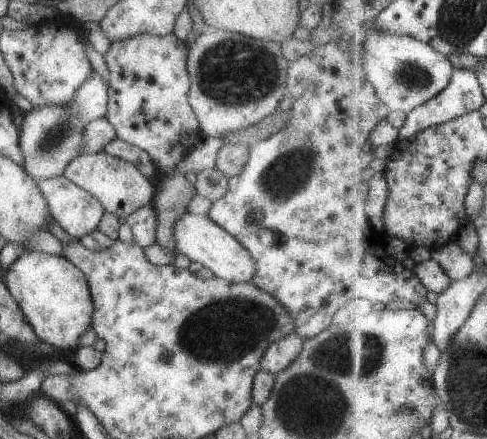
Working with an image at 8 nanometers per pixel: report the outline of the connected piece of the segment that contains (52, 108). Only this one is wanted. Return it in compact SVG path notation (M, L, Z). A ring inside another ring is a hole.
M94 72L76 89L70 102L34 107L25 113L18 144L24 157L23 169L35 181L62 176L68 163L81 154L86 125L107 115L108 89L109 84Z

